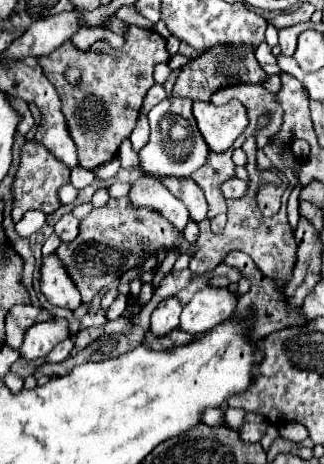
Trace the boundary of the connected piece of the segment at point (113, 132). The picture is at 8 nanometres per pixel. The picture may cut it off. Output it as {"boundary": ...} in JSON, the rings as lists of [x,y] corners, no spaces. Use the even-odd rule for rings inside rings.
{"boundary":[[[131,25],[125,33],[125,39],[127,43],[123,49],[113,49],[107,41],[97,41],[95,45],[99,47],[89,51],[81,51],[71,41],[67,41],[57,51],[53,51],[53,55],[37,57],[45,77],[55,85],[61,97],[61,111],[65,115],[69,135],[73,137],[79,151],[79,167],[89,171],[113,159],[121,141],[131,135],[145,93],[155,85],[153,67],[169,59],[165,39],[153,29]],[[67,67],[77,67],[81,71],[77,85],[71,85],[65,79]]]}

